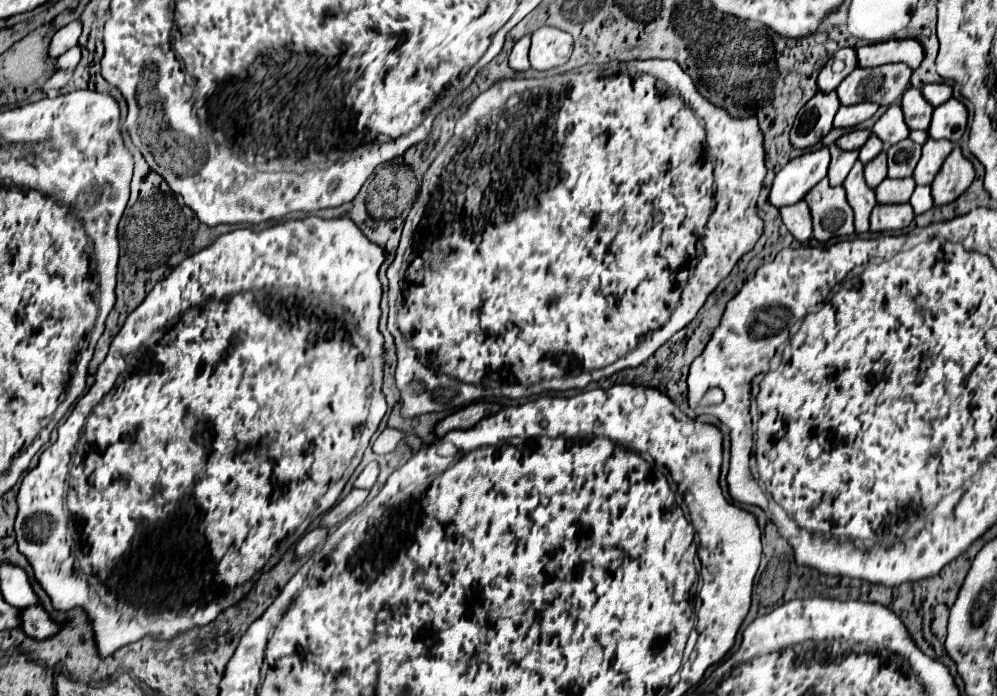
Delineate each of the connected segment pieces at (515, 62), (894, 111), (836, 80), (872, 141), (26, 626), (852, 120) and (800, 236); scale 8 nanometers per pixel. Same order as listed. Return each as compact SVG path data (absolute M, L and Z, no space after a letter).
M524 35L522 39L516 41L516 45L514 45L512 53L510 53L510 67L514 71L526 71L526 69L530 69L528 49L530 49L530 35Z
M894 103L888 107L888 111L876 121L872 133L876 133L886 145L894 145L908 137L910 129L904 123L904 113L900 103Z
M846 47L846 49L840 49L836 51L830 61L824 65L824 69L820 71L818 75L818 87L820 91L832 91L840 85L840 81L850 75L854 69L858 67L856 63L856 49L852 47Z
M872 135L872 137L864 143L864 147L860 149L860 161L862 161L862 163L872 161L882 149L884 149L884 143L882 143L876 135Z
M42 605L22 609L22 631L34 639L48 639L60 629L60 623L50 619Z
M858 103L852 107L840 107L834 117L834 127L854 127L866 119L870 119L880 105L876 103Z
M802 199L794 205L786 205L780 209L780 215L782 215L782 221L788 227L788 231L800 243L808 243L808 239L812 237L812 219L810 219L808 203Z

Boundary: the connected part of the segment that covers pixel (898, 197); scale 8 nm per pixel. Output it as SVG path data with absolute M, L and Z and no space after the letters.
M906 177L906 179L884 179L874 191L876 191L876 199L878 203L908 203L912 193L914 193L914 179Z

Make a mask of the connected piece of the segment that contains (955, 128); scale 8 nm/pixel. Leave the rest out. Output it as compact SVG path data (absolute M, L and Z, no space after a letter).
M948 99L948 103L942 103L934 109L932 125L928 129L928 135L932 139L948 139L952 143L960 141L960 137L966 131L968 123L968 111L958 99Z

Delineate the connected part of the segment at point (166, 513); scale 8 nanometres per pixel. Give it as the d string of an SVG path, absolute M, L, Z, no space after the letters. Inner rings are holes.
M320 217L290 219L290 221L286 221L286 223L278 223L278 225L270 227L270 229L258 231L258 233L252 231L252 229L236 229L236 231L226 233L226 235L222 235L220 239L216 239L210 247L206 247L206 249L198 251L196 255L190 255L188 259L184 259L184 261L182 261L182 263L180 263L180 265L178 265L178 267L176 267L164 281L160 281L160 283L148 293L148 297L142 301L142 305L136 307L136 309L128 315L128 321L124 323L124 327L120 329L120 333L114 337L112 345L110 345L108 357L100 363L100 367L97 369L96 383L92 385L92 389L89 389L86 395L81 396L76 402L68 419L63 424L58 425L58 437L56 443L50 445L50 447L42 453L42 457L40 457L36 469L32 469L32 471L24 477L24 481L22 481L22 485L20 485L20 493L18 493L18 517L16 517L18 547L20 547L20 551L28 557L30 565L34 567L34 575L36 575L36 579L40 581L40 585L44 587L44 591L50 595L54 609L64 611L64 609L72 609L72 607L78 607L78 605L84 607L84 611L88 613L88 619L94 623L96 645L98 645L98 653L100 653L100 657L108 657L108 655L112 655L118 647L128 645L128 643L132 643L132 641L138 641L138 639L142 639L144 635L152 635L152 637L158 637L158 639L172 639L172 635L176 635L178 631L184 631L186 627L190 629L190 627L194 627L194 625L206 625L206 623L210 623L222 609L234 605L236 601L240 601L240 599L246 595L246 591L252 587L254 577L256 577L258 573L262 573L262 571L266 571L268 567L274 567L274 565L278 563L278 559L282 557L282 553L294 543L294 539L296 539L294 533L296 533L296 529L300 529L300 525L308 519L308 515L313 515L316 510L316 515L321 516L324 511L328 511L330 507L334 507L338 495L342 493L346 481L350 479L354 470L361 462L364 451L368 447L372 435L377 431L382 417L384 417L384 413L386 413L386 409L384 409L384 403L386 403L386 401L384 401L384 395L382 395L382 391L380 391L380 385L382 385L382 365L384 365L384 361L382 361L382 345L384 345L384 337L382 337L382 333L378 331L380 297L382 297L382 285L380 285L380 279L378 279L378 269L380 269L382 263L384 263L384 251L382 251L376 243L368 241L368 239L362 235L362 231L354 225L354 221L348 219L348 217L340 217L340 219L320 219ZM64 483L66 483L66 489L68 489L68 505L66 505L68 511L64 511ZM158 519L160 519L162 525L156 523ZM140 523L148 523L148 527L150 527L150 523L152 523L150 533L140 533L140 531L138 531L138 533L132 533L132 531L136 531L136 527L140 527ZM124 543L132 543L132 547L128 547L128 551L124 551Z

